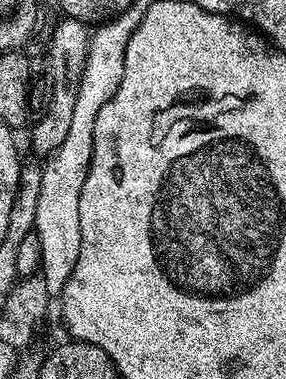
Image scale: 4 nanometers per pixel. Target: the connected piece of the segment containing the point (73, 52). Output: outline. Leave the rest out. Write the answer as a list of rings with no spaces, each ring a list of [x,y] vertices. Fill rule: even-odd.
[[[60,18],[60,23],[51,31],[51,40],[47,43],[47,59],[51,62],[51,96],[47,99],[47,108],[43,116],[35,123],[31,131],[31,147],[40,157],[52,155],[61,141],[69,137],[69,125],[73,122],[73,109],[77,105],[77,89],[81,85],[81,73],[85,73],[87,50],[91,40],[88,24],[82,19]]]

